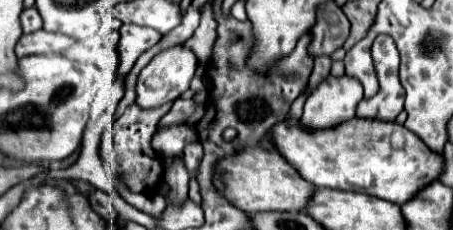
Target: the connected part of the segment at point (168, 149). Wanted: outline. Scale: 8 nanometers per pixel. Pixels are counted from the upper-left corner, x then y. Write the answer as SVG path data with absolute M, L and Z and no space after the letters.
M179 125L159 131L153 137L153 145L157 153L163 153L165 157L173 157L173 155L181 155L183 147L187 145L187 141L191 141L191 137L197 137L195 129L189 125Z

